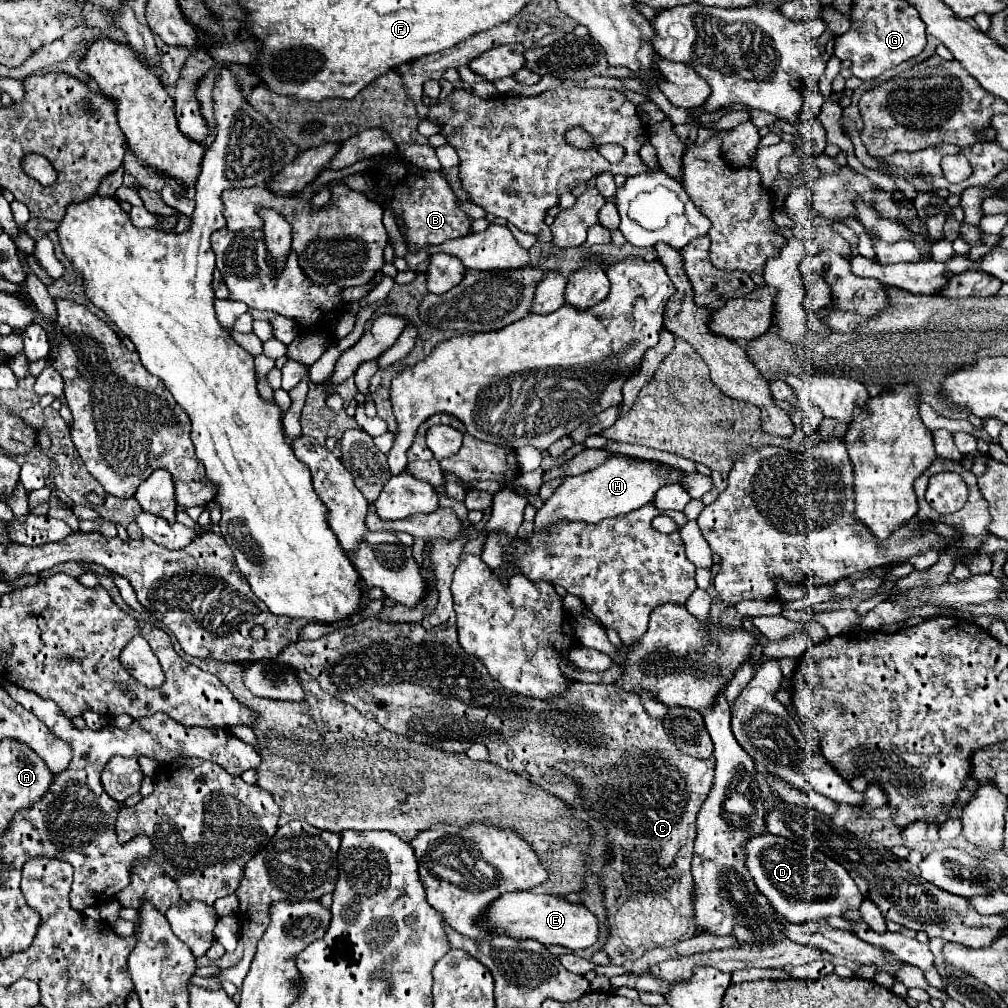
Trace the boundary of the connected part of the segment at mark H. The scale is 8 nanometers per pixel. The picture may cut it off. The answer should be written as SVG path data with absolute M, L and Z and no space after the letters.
M608 459L602 467L592 469L584 475L576 477L566 477L562 485L554 491L554 495L544 501L544 505L536 511L534 517L534 531L542 533L544 529L552 527L554 523L562 521L584 521L584 523L600 523L602 519L616 517L616 515L626 515L648 501L654 499L656 491L666 485L666 483L676 483L680 479L680 473L672 473L668 479L662 479L654 473L652 463L628 463L624 459Z

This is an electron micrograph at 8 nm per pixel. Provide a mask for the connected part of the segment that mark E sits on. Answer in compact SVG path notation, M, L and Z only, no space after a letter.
M530 891L502 895L490 905L484 921L488 927L494 927L498 933L506 933L508 937L536 939L544 945L564 945L572 951L588 949L600 937L598 917L582 903L570 903L558 895L536 895Z

